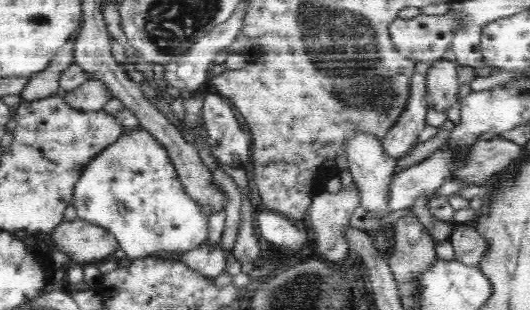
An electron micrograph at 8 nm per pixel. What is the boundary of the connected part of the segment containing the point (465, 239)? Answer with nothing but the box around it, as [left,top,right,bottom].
[449,224,487,267]

